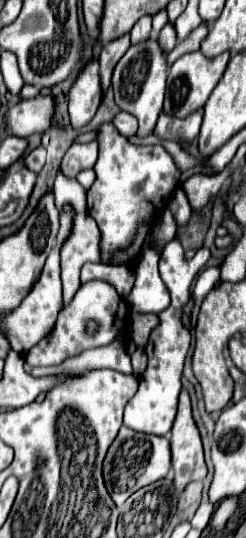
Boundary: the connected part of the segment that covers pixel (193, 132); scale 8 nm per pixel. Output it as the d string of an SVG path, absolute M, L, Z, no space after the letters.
M202 109L198 113L190 113L190 117L184 117L184 119L160 113L154 133L160 139L170 139L170 141L186 139L186 141L192 141L198 135L200 125L202 125Z

